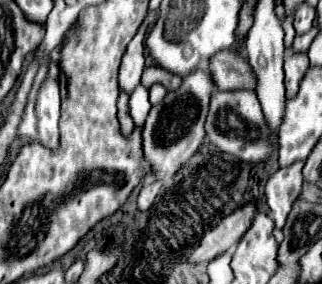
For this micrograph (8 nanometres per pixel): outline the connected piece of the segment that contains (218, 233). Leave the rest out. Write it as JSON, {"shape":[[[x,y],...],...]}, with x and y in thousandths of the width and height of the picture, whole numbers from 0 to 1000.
{"shape":[[[758,722],[752,736],[733,736],[727,750],[714,750],[714,764],[696,764],[658,813],[646,813],[621,863],[596,884],[596,898],[584,905],[584,919],[602,926],[627,926],[627,919],[658,919],[665,905],[714,884],[720,870],[739,863],[745,835],[764,820],[764,806],[783,785],[795,736],[789,722]]]}

